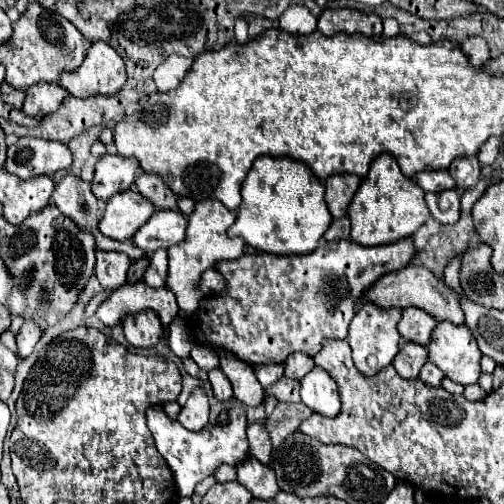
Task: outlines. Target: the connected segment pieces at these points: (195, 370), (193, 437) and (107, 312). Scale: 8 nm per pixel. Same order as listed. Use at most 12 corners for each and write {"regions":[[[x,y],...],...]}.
{"regions":[[[192,358],[183,359],[188,374],[201,381],[208,381],[208,372],[200,369]],[[162,405],[146,411],[180,497],[222,463],[248,457],[246,415],[186,431]],[[126,283],[98,307],[106,327],[152,309],[168,327],[178,311],[168,287]]]}

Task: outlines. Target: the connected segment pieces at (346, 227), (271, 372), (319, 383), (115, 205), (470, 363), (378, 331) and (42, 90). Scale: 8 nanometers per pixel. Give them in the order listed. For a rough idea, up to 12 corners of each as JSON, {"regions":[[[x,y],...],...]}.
{"regions":[[[350,219],[332,221],[326,241],[350,239]],[[282,365],[254,367],[260,385],[274,385],[282,377]],[[314,367],[300,381],[302,403],[314,413],[340,413],[338,387]],[[136,191],[108,199],[98,229],[132,239],[154,207]],[[440,321],[430,361],[454,383],[480,377],[482,353],[466,325]],[[362,303],[346,341],[362,375],[400,349],[400,309]],[[36,83],[22,111],[44,117],[56,111],[66,91],[60,83]]]}

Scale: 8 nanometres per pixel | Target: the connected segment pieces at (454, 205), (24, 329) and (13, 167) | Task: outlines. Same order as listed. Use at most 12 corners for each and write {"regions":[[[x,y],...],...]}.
{"regions":[[[456,189],[426,193],[436,221],[452,225],[460,215]],[[24,323],[16,335],[16,357],[26,359],[34,351],[42,331]],[[20,137],[4,169],[20,179],[70,167],[58,141]]]}

